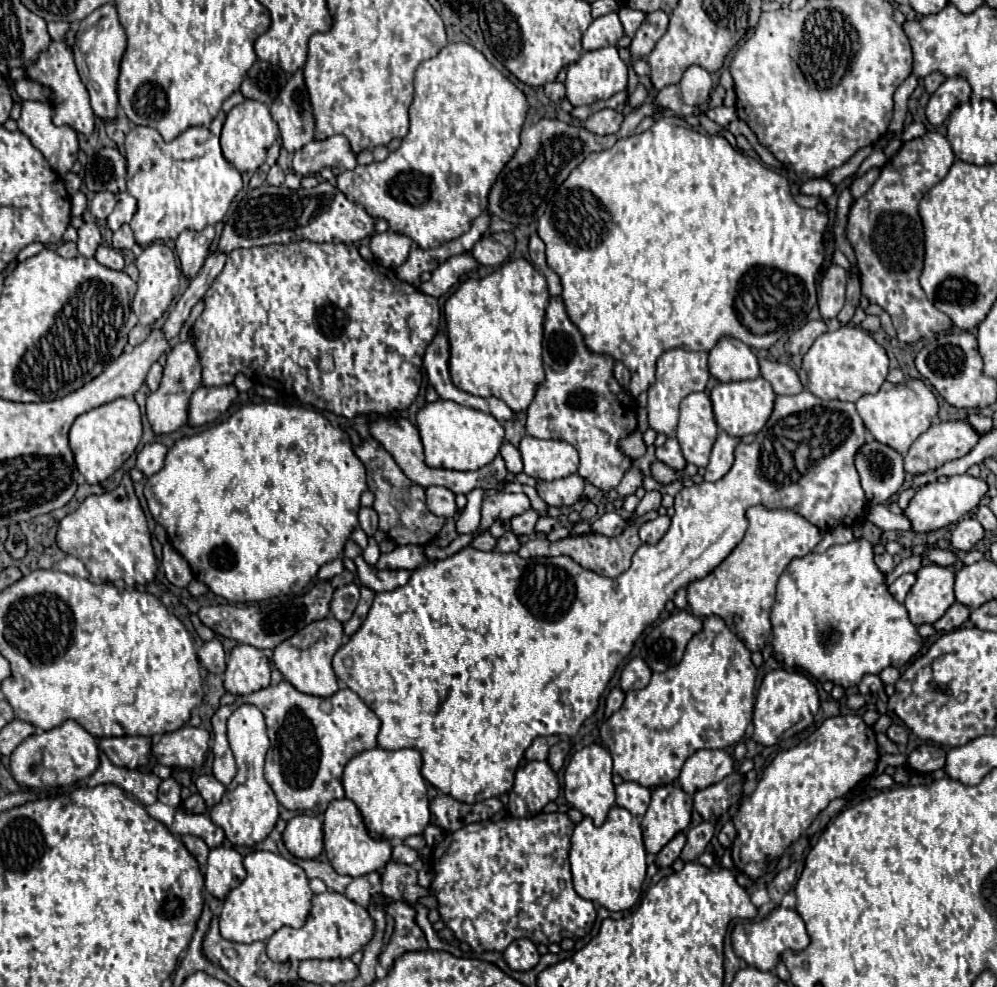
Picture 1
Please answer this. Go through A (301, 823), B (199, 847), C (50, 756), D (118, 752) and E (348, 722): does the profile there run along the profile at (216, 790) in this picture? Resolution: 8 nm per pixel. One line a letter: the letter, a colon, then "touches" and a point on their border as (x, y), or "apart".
A: apart
B: apart
C: apart
D: apart
E: touches (219, 780)

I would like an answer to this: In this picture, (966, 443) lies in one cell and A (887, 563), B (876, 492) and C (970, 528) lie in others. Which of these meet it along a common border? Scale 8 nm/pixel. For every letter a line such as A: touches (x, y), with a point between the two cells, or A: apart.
A: apart
B: touches (902, 465)
C: apart

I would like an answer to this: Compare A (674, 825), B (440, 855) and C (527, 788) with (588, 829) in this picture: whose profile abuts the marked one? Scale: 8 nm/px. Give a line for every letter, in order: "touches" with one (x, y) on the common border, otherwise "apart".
A: touches (642, 837)
B: touches (571, 874)
C: apart

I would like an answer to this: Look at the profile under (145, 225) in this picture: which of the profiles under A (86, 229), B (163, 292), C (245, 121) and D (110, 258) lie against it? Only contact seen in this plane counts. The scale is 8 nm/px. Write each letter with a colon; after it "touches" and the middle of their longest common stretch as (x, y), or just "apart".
A: apart
B: touches (155, 241)
C: touches (225, 157)
D: apart

